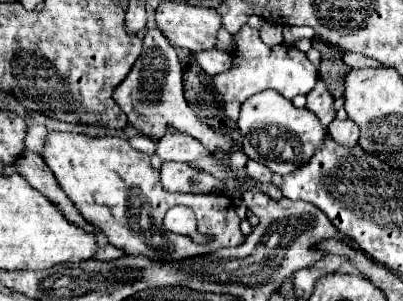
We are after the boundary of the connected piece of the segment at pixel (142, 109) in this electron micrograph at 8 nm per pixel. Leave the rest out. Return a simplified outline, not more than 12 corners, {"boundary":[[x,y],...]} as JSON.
{"boundary":[[157,28],[113,100],[151,140],[167,128],[211,154],[235,142],[183,96],[179,58]]}

